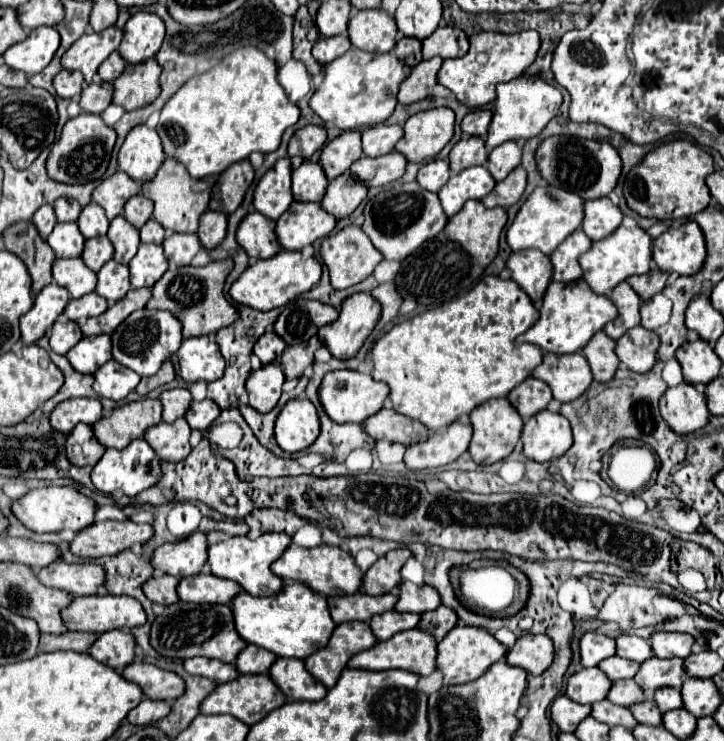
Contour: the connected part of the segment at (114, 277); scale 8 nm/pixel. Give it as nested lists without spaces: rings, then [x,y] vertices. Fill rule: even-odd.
[[[116,260],[106,262],[100,272],[98,272],[98,284],[96,292],[104,296],[110,304],[118,302],[120,298],[126,296],[130,290],[130,278],[128,278],[128,266],[118,264]]]

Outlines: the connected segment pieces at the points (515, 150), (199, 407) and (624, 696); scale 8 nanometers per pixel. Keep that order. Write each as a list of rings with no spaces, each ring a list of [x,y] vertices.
[[[504,142],[490,152],[488,170],[496,182],[502,182],[516,166],[520,166],[520,158],[522,158],[522,150],[518,148],[518,144]]]
[[[204,398],[200,402],[192,402],[188,412],[184,414],[184,418],[188,420],[190,428],[196,430],[206,430],[212,426],[212,422],[220,416],[220,408],[216,402],[212,402],[210,398]]]
[[[624,680],[624,682],[614,682],[612,690],[608,690],[608,700],[618,704],[618,706],[630,706],[634,702],[644,700],[644,692],[634,680]]]

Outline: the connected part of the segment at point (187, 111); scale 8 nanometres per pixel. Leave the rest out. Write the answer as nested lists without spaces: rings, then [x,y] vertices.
[[[244,46],[220,60],[212,70],[192,76],[186,84],[182,84],[182,88],[164,104],[156,130],[162,138],[166,156],[184,164],[192,178],[206,178],[222,174],[228,166],[246,160],[252,152],[268,154],[278,150],[284,130],[296,124],[298,118],[300,108],[288,100],[284,88],[276,80],[276,62],[266,58],[262,50]]]

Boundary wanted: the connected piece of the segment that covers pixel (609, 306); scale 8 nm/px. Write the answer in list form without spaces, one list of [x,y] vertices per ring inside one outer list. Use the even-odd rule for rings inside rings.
[[[584,280],[572,284],[552,282],[544,294],[538,322],[530,330],[520,334],[516,342],[530,342],[552,354],[574,354],[580,352],[588,344],[588,340],[606,326],[606,322],[612,322],[612,318],[616,318],[614,302],[606,296],[594,294]]]

